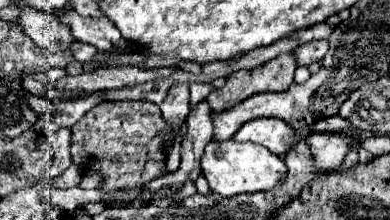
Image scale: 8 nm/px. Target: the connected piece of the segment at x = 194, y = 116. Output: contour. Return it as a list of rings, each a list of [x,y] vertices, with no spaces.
[[[204,102],[196,104],[188,114],[188,132],[182,142],[182,164],[176,172],[156,178],[140,188],[140,194],[159,190],[175,184],[184,184],[186,180],[196,180],[200,174],[200,158],[204,154],[204,146],[212,140],[212,118],[210,106]]]

